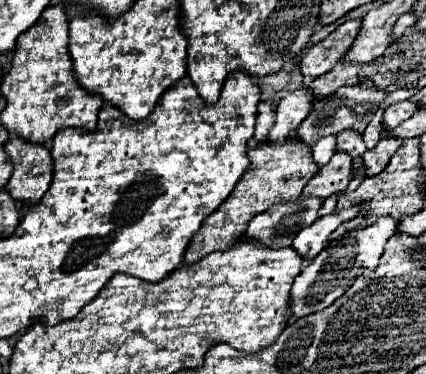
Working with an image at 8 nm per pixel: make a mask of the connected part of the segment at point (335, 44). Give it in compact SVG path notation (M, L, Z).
M360 19L344 21L340 27L336 27L324 41L312 45L300 59L300 71L302 75L320 77L328 73L338 61L344 59L346 51L356 39Z

